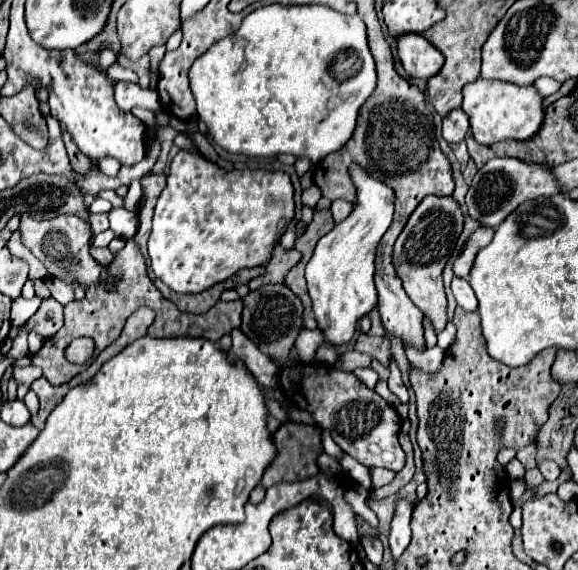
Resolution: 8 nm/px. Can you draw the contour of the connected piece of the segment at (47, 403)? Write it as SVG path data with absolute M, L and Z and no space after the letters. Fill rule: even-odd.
M78 375L74 381L70 381L70 383L66 383L66 385L54 387L46 377L36 379L30 389L32 389L32 391L38 395L38 399L40 399L40 411L38 411L38 415L32 417L32 423L34 423L38 429L44 429L46 417L48 417L48 415L52 413L52 409L64 399L64 395L68 393L68 389L74 387L74 385L80 383L80 381L84 381L82 375Z

